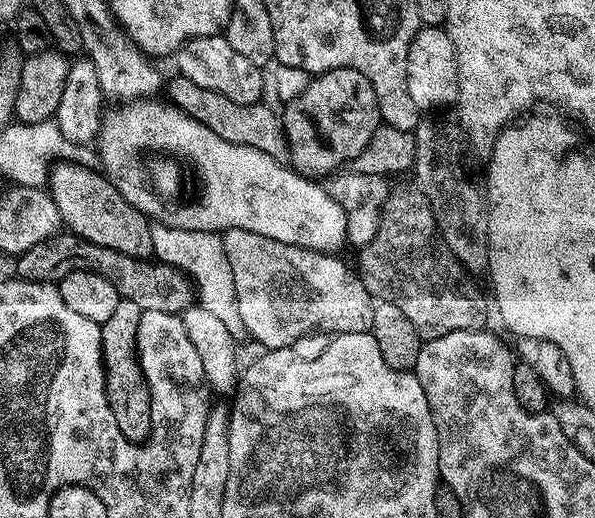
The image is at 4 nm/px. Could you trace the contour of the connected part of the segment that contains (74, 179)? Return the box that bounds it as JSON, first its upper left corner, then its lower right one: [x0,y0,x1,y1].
[49,160,153,259]

